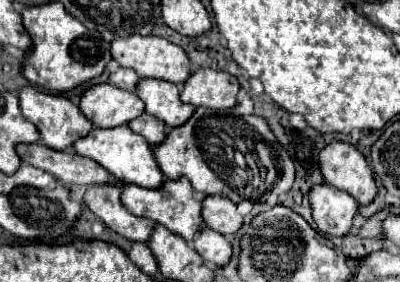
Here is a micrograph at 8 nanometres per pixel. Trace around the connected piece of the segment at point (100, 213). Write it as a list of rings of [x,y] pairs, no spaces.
[[[91,185],[83,197],[85,205],[115,233],[129,237],[129,241],[147,243],[155,223],[151,219],[135,217],[121,207],[121,189],[111,185]]]

